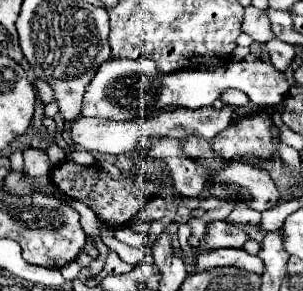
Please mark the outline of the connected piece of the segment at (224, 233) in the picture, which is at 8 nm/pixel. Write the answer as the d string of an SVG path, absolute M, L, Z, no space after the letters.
M213 221L207 225L207 235L199 241L199 247L193 251L213 251L221 247L243 247L249 241L249 235L225 221Z

